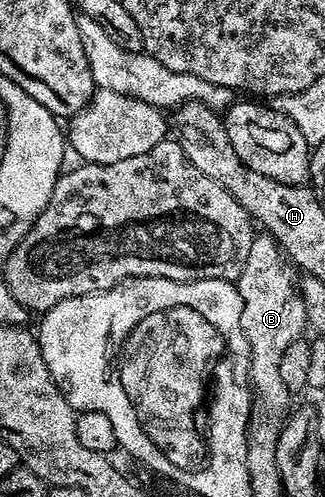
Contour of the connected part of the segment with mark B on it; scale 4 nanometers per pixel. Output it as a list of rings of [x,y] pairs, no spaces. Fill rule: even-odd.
[[[266,232],[256,233],[255,239],[251,242],[249,256],[243,265],[243,271],[237,283],[239,295],[241,296],[241,328],[245,332],[245,340],[249,340],[249,372],[251,373],[251,384],[253,387],[253,398],[263,410],[283,410],[288,409],[287,401],[293,398],[293,391],[285,388],[281,380],[281,355],[285,348],[293,344],[293,340],[304,337],[308,329],[307,309],[303,293],[298,288],[296,271],[290,261],[279,249],[279,243]]]

